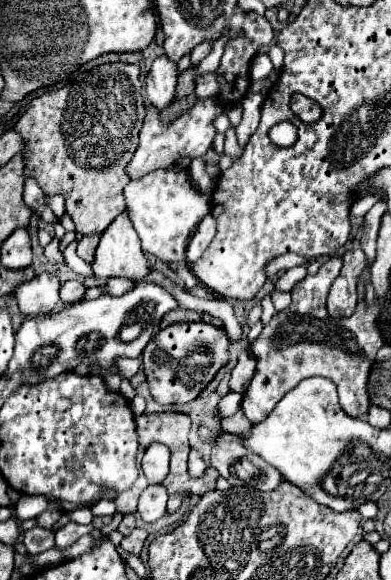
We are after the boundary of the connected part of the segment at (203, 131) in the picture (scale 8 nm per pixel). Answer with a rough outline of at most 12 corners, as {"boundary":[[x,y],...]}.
{"boundary":[[217,97],[197,99],[171,123],[145,107],[131,179],[203,157],[223,113]]}

